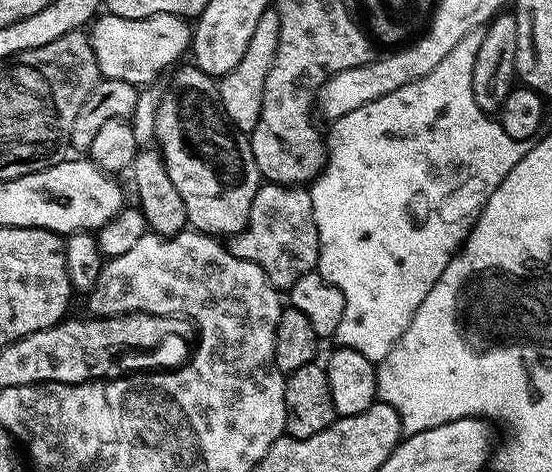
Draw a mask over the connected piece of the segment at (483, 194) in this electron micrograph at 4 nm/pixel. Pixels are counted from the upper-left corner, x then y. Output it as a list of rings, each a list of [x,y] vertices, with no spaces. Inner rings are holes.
[[[460,49],[456,53],[450,51],[430,75],[410,83],[406,87],[398,87],[398,91],[390,91],[390,95],[382,95],[382,99],[374,99],[354,111],[339,117],[331,122],[326,133],[326,160],[324,172],[311,182],[312,206],[314,207],[314,223],[318,227],[318,239],[320,240],[320,259],[318,272],[325,277],[331,285],[342,291],[344,310],[342,311],[342,323],[338,323],[334,341],[339,348],[353,349],[358,355],[366,355],[373,363],[378,363],[396,346],[398,339],[410,327],[410,319],[422,307],[422,299],[434,287],[434,283],[446,271],[446,267],[452,262],[453,257],[460,251],[460,246],[468,238],[468,232],[476,226],[480,212],[484,210],[484,204],[494,195],[498,183],[506,179],[506,175],[524,157],[524,145],[516,145],[518,139],[507,137],[492,137],[488,141],[488,133],[484,129],[460,129]],[[488,145],[492,145],[492,161],[488,161]]]

